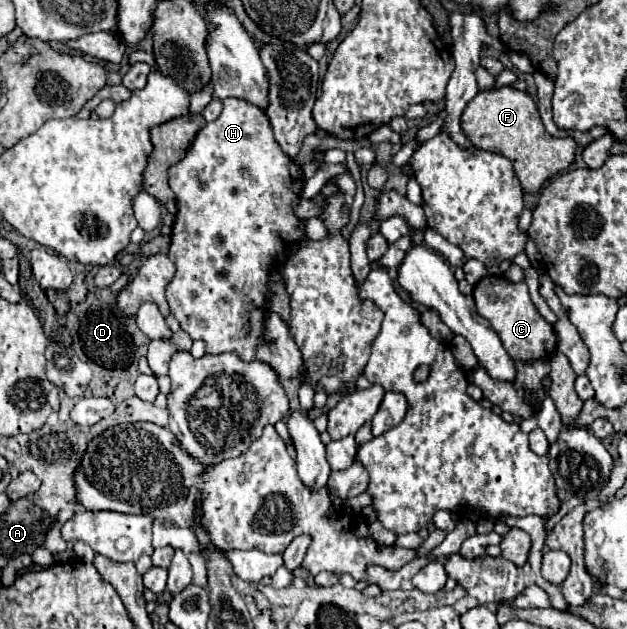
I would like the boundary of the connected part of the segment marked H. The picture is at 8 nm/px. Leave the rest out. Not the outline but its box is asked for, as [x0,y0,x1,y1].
[166,98,308,362]

